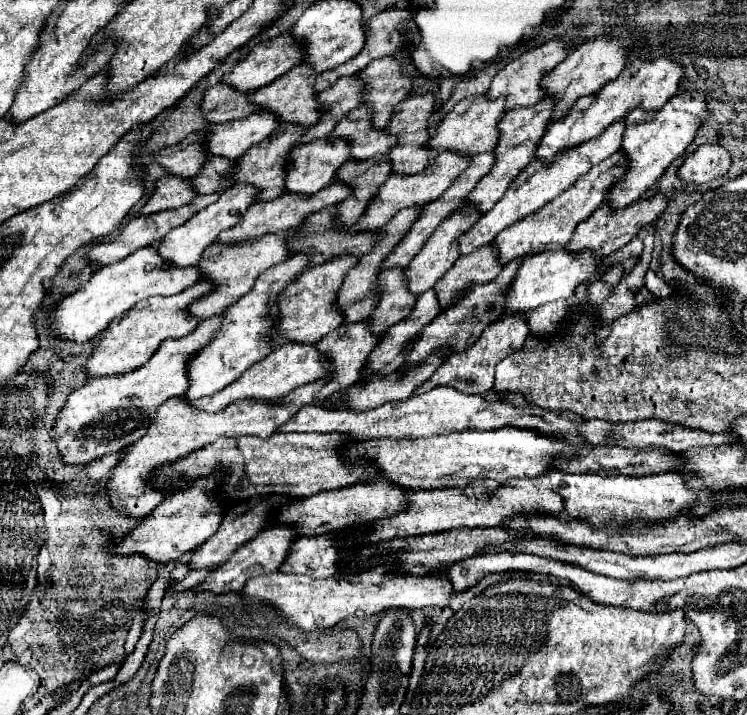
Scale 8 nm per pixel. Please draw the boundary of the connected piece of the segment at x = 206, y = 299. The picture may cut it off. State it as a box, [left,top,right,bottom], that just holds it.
[188,234,290,318]

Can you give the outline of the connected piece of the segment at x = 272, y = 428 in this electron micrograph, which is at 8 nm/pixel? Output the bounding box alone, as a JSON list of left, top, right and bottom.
[106,380,324,516]

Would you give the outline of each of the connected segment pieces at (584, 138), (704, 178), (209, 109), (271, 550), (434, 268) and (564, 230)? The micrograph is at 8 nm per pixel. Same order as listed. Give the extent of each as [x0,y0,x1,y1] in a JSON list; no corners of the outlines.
[[536,56,682,164],[678,146,730,184],[200,82,252,124],[190,528,296,594],[404,212,480,296],[492,150,628,266]]

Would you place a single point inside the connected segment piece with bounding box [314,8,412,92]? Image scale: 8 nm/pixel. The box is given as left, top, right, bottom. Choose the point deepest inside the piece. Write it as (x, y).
(383, 38)

